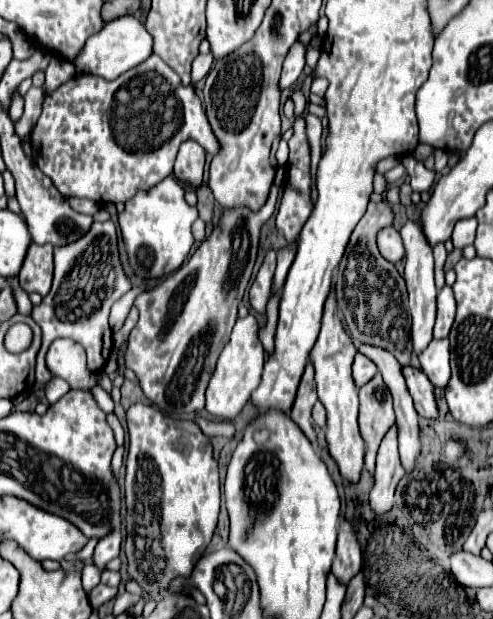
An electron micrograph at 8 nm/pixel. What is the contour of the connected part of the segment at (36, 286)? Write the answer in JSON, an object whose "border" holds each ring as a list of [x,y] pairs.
{"border":[[[30,244],[24,264],[20,268],[20,286],[26,292],[38,292],[40,296],[46,296],[52,286],[52,244]]]}

